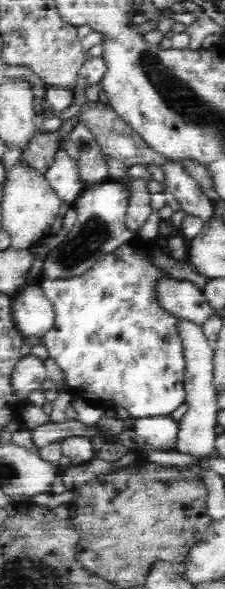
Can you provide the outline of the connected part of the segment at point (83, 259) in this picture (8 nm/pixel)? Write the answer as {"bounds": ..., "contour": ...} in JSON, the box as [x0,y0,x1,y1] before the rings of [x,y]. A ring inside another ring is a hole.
{"bounds":[38,180,138,281],"contour":[[[112,180],[84,188],[72,205],[77,212],[77,222],[65,240],[44,257],[38,281],[78,276],[100,260],[101,256],[114,252],[119,246],[128,243],[128,240],[138,237],[138,232],[130,231],[125,224],[129,196],[128,186]]]}

